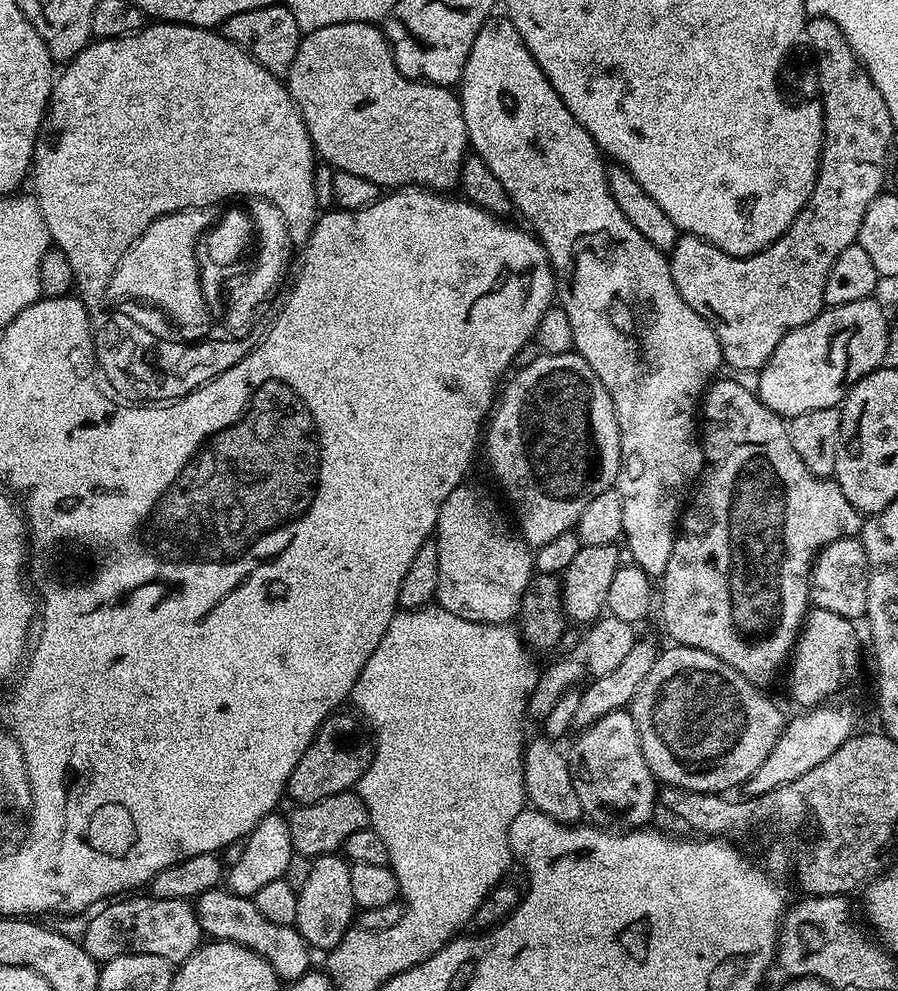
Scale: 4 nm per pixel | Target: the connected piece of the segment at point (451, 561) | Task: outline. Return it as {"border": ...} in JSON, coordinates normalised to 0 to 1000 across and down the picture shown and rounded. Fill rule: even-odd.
{"border":[[[523,488],[502,495],[489,515],[483,548],[488,555],[486,607],[489,613],[516,626],[538,630],[562,630],[577,622],[584,595],[595,580],[595,561],[582,542],[568,529],[566,531],[543,502]]]}

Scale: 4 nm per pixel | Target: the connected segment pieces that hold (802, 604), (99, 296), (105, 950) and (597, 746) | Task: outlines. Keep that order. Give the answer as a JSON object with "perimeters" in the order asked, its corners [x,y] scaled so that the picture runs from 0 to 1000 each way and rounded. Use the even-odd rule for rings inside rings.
{"perimeters":[[[[818,381],[811,383],[794,382],[784,394],[777,409],[777,420],[782,425],[782,451],[784,453],[784,470],[773,489],[773,495],[761,514],[755,526],[755,536],[751,555],[746,555],[746,567],[742,567],[742,575],[737,588],[733,593],[733,618],[739,629],[739,638],[745,642],[749,651],[758,650],[777,656],[786,656],[786,660],[795,660],[795,664],[804,664],[808,672],[817,672],[822,680],[826,680],[833,687],[843,692],[852,692],[864,682],[869,673],[872,675],[879,669],[882,656],[886,653],[886,645],[895,632],[895,624],[902,617],[902,602],[900,600],[900,582],[911,558],[924,547],[957,542],[962,531],[963,522],[942,504],[942,498],[931,489],[930,483],[921,480],[908,480],[898,474],[898,466],[889,462],[884,450],[880,450],[880,438],[874,421],[862,418],[852,410],[841,395],[826,390]]],[[[169,22],[156,29],[149,36],[133,36],[126,40],[115,38],[108,39],[106,42],[97,44],[90,52],[82,58],[81,61],[75,62],[70,66],[71,74],[61,78],[58,86],[58,100],[53,102],[53,112],[50,116],[47,126],[47,135],[40,138],[40,150],[36,156],[36,169],[33,171],[33,187],[35,193],[40,199],[42,208],[47,212],[47,220],[51,220],[51,228],[58,237],[58,246],[67,250],[73,256],[73,260],[78,264],[78,272],[82,272],[82,295],[88,303],[98,310],[99,316],[108,312],[110,306],[117,306],[120,299],[120,286],[125,280],[125,274],[131,268],[131,264],[136,264],[136,256],[140,256],[140,252],[145,252],[147,245],[157,238],[163,232],[163,228],[167,228],[167,224],[171,224],[177,218],[184,218],[190,214],[202,214],[208,210],[235,210],[237,208],[248,207],[248,202],[253,198],[272,198],[271,200],[296,200],[305,208],[310,208],[310,212],[314,212],[314,220],[318,220],[318,228],[321,229],[321,240],[326,247],[337,248],[343,245],[347,230],[354,221],[354,211],[351,204],[350,194],[350,176],[354,164],[352,150],[347,148],[347,140],[343,138],[341,131],[341,123],[336,119],[336,115],[332,111],[332,107],[326,103],[324,95],[321,93],[320,84],[313,78],[301,75],[301,71],[296,71],[283,59],[278,59],[278,54],[274,54],[274,50],[269,50],[263,44],[258,44],[248,34],[241,30],[231,28],[215,28],[213,24],[194,24],[190,22]]],[[[168,902],[129,906],[104,919],[97,929],[92,954],[96,963],[100,963],[100,967],[108,971],[126,969],[140,963],[171,963],[176,967],[185,967],[193,975],[199,975],[225,952],[218,917],[208,908],[171,906]]],[[[703,717],[675,720],[643,743],[646,744],[638,749],[635,758],[635,774],[650,823],[660,832],[671,832],[674,815],[677,819],[686,819],[688,826],[699,830],[696,832],[720,832],[726,818],[733,815],[733,788],[724,773],[719,773],[719,765],[715,765],[710,733],[706,733]]]]}

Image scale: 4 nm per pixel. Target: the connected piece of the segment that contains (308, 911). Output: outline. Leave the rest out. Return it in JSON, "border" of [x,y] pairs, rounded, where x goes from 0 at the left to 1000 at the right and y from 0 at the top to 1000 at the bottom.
{"border":[[[382,863],[351,865],[345,874],[345,883],[341,885],[341,894],[336,894],[330,905],[332,926],[327,934],[334,939],[344,957],[369,959],[393,935],[399,917],[394,910],[394,901],[390,899],[390,872]]]}

